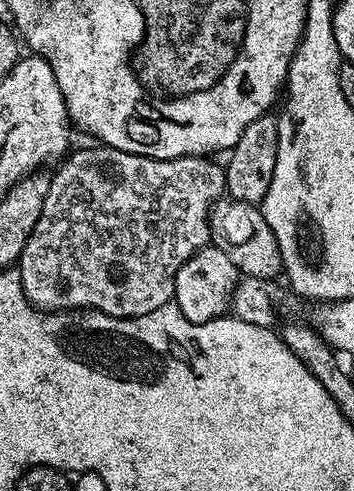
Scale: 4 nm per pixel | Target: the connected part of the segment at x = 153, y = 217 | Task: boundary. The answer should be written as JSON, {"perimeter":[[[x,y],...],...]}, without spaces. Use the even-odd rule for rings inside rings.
{"perimeter":[[[95,147],[84,148],[81,152],[76,153],[73,151],[55,169],[55,171],[57,170],[56,176],[54,172],[54,175],[49,179],[48,193],[44,199],[42,214],[38,218],[18,261],[20,281],[24,287],[26,298],[41,310],[91,310],[122,318],[150,314],[150,310],[158,310],[163,304],[169,303],[173,299],[172,290],[178,269],[189,260],[197,248],[209,247],[208,215],[212,205],[225,195],[224,170],[219,163],[216,165],[212,161],[215,159],[208,156],[183,156],[173,160],[155,160],[123,152],[117,148]]]}

